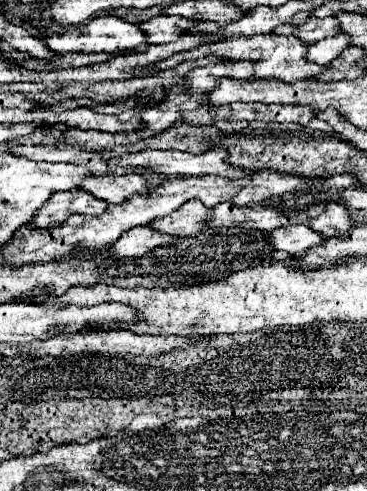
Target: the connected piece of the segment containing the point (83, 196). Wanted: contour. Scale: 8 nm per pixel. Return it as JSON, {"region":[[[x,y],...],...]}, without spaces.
{"region":[[[60,191],[54,193],[46,205],[38,211],[38,215],[32,221],[32,227],[40,227],[40,229],[48,229],[54,223],[62,223],[66,221],[70,215],[80,213],[80,215],[102,215],[102,211],[106,211],[106,203],[102,199],[94,199],[94,195],[90,195],[88,191]]]}

